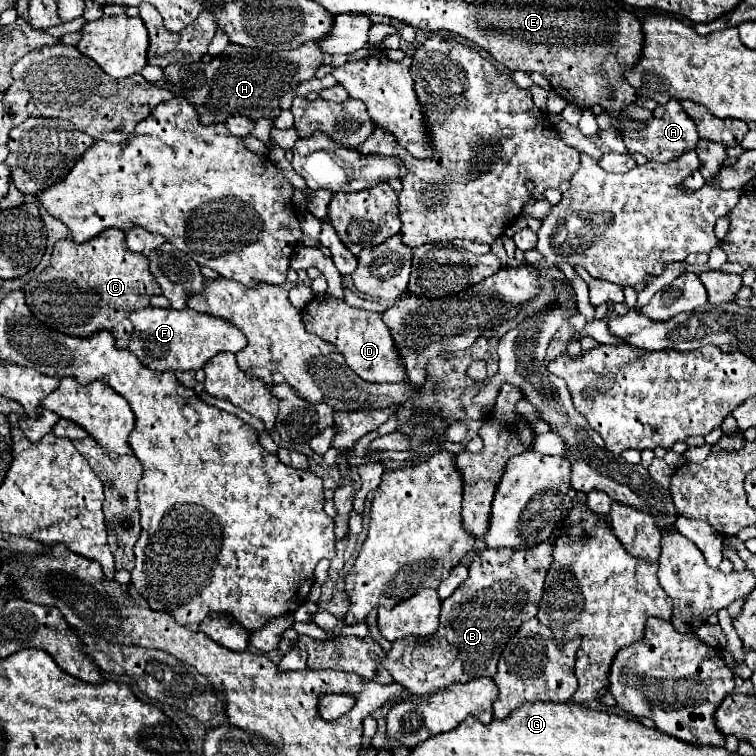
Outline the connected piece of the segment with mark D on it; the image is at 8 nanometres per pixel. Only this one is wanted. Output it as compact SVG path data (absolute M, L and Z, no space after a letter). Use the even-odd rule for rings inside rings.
M328 292L316 294L302 310L302 320L306 330L338 348L346 364L362 378L370 382L402 382L404 366L394 348L388 326L382 322L378 312L364 308L352 308L342 298L336 298Z

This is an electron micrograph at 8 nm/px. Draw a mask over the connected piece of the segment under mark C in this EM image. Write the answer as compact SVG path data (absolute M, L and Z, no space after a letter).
M108 228L100 232L94 240L84 242L84 244L76 244L72 240L56 242L50 266L42 270L38 278L30 280L24 286L26 304L32 312L40 312L40 322L70 336L90 336L98 332L100 328L104 328L112 332L118 348L128 348L128 340L132 334L132 324L128 320L130 312L148 306L150 298L158 292L160 292L160 286L156 284L154 276L148 270L146 256L130 252L124 240L124 232L116 228Z

